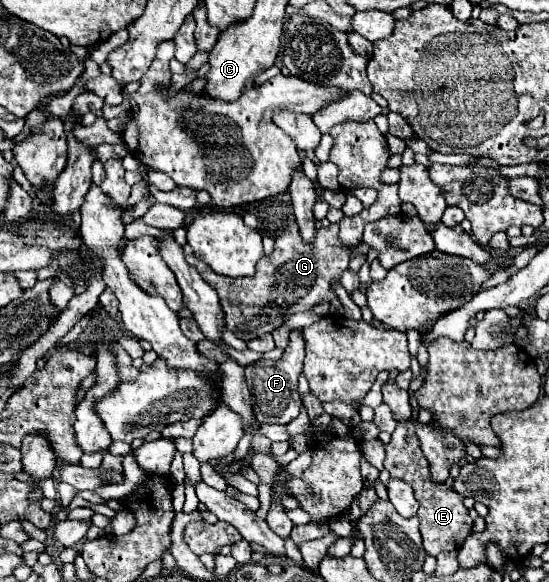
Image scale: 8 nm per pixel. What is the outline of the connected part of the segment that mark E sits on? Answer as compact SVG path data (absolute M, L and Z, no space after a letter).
M415 422L397 424L395 432L391 434L391 442L385 446L385 468L391 472L393 478L401 478L409 482L415 490L415 498L419 500L419 520L421 520L421 534L423 534L423 548L427 554L437 556L439 552L451 552L461 548L461 542L471 534L471 516L463 504L463 496L455 490L447 488L447 484L435 484L429 476L429 462L421 452L419 438L415 436Z

